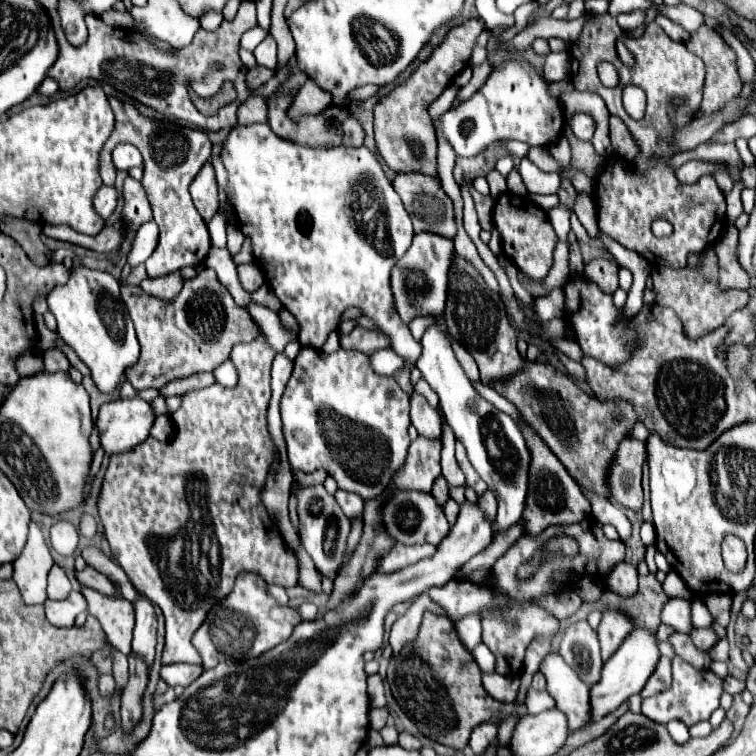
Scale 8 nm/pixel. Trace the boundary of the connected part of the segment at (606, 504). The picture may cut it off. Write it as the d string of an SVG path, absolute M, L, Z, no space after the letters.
M581 488L583 496L591 502L593 508L593 518L601 524L613 524L619 532L621 540L627 540L631 536L631 522L627 520L627 516L605 496L599 496L595 490L585 490Z

